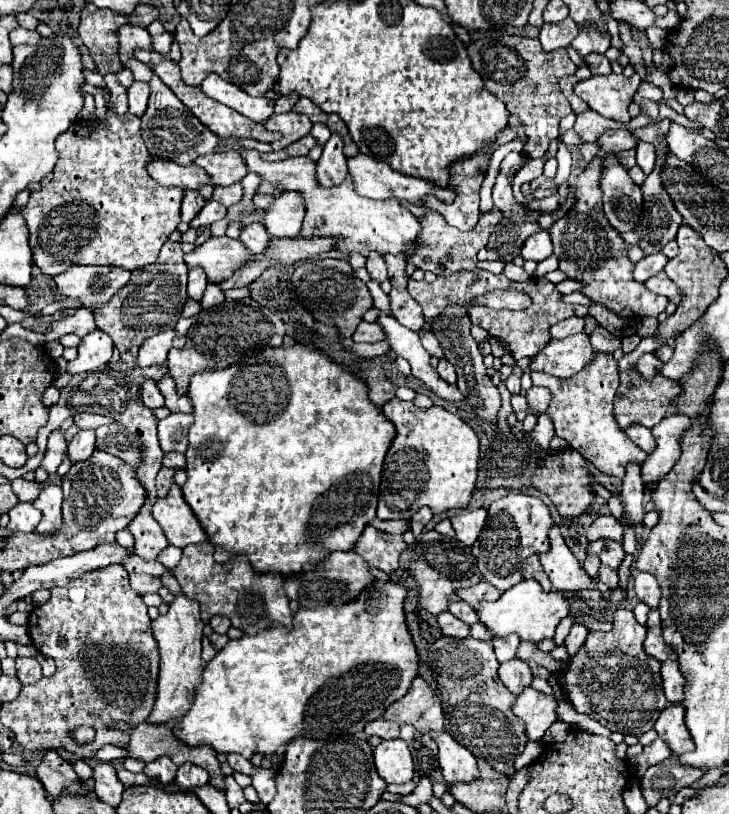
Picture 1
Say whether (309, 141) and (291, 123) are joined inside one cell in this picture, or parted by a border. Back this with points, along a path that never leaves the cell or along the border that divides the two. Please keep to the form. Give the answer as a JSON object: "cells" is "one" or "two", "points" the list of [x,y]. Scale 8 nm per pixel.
{"cells":"two","points":[[273,152],[281,151],[288,147],[288,145],[310,134]]}

